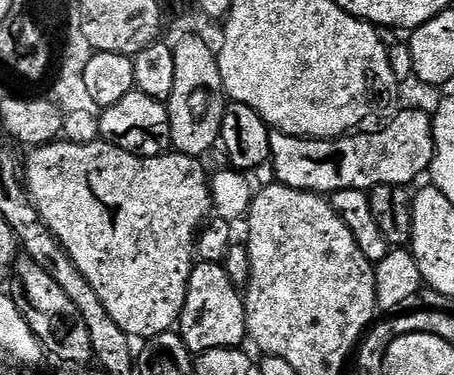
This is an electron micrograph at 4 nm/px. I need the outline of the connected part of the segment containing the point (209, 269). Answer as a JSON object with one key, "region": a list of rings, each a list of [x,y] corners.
{"region":[[[196,262],[191,269],[183,312],[177,330],[192,353],[239,349],[248,338],[245,305],[240,288],[230,280],[223,263]]]}

